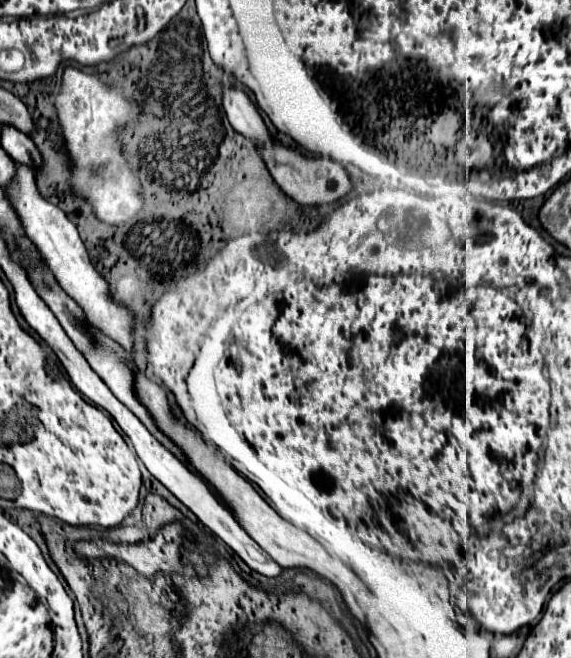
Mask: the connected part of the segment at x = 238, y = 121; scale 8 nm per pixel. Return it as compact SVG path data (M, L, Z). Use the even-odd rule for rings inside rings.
M223 85L223 107L235 131L249 137L255 145L271 137L261 115L257 113L257 107L251 103L245 91L237 89L235 85Z

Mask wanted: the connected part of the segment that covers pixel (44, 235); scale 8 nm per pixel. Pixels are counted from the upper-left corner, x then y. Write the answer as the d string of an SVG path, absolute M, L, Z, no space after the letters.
M13 161L13 165L15 165L15 175L3 187L3 191L5 191L13 211L17 213L25 235L39 249L49 271L53 271L53 275L57 275L57 281L61 285L65 285L69 295L73 295L73 299L77 299L77 303L81 303L81 307L85 307L89 311L89 319L93 319L93 323L97 323L97 327L105 327L105 331L109 331L109 335L113 335L113 339L117 339L117 343L121 343L127 351L131 351L133 349L133 317L127 307L115 303L109 297L107 281L91 265L87 249L77 233L77 227L67 219L67 215L57 205L49 203L39 193L37 185L35 185L35 173L31 167L17 163L17 161Z

